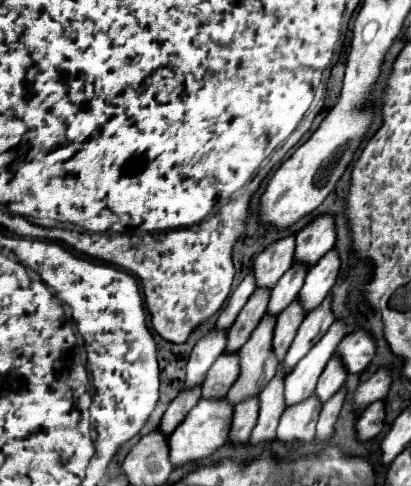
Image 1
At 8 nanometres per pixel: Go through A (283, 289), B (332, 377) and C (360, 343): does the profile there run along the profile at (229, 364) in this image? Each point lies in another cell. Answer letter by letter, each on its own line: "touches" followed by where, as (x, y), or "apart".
A: apart
B: apart
C: apart

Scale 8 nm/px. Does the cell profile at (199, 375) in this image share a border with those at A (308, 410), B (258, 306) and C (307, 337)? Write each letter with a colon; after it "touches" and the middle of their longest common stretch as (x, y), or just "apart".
A: apart
B: touches (226, 341)
C: apart

